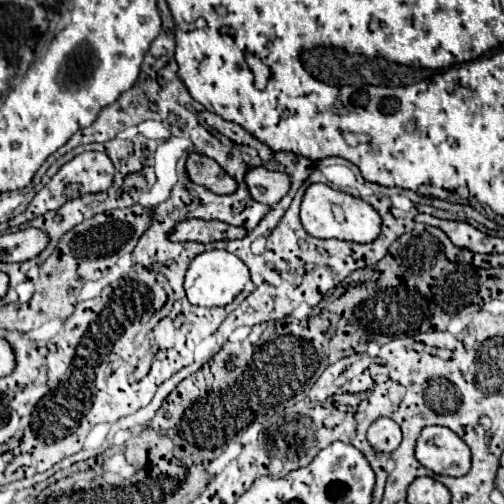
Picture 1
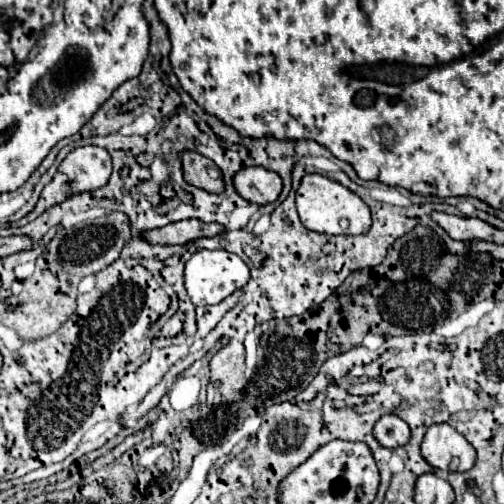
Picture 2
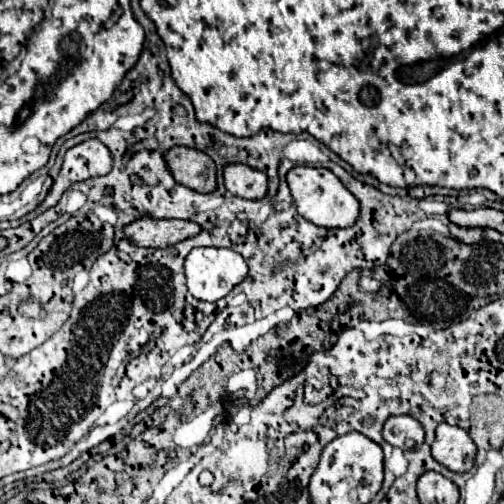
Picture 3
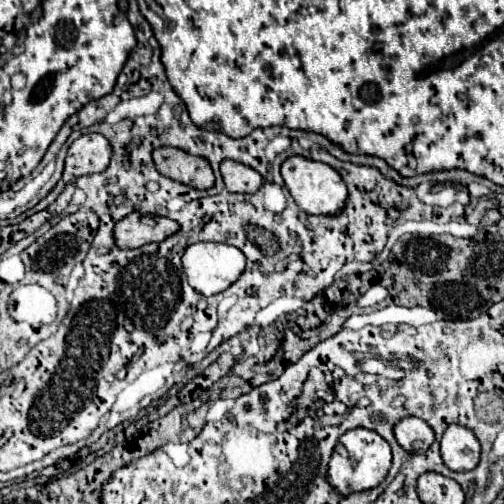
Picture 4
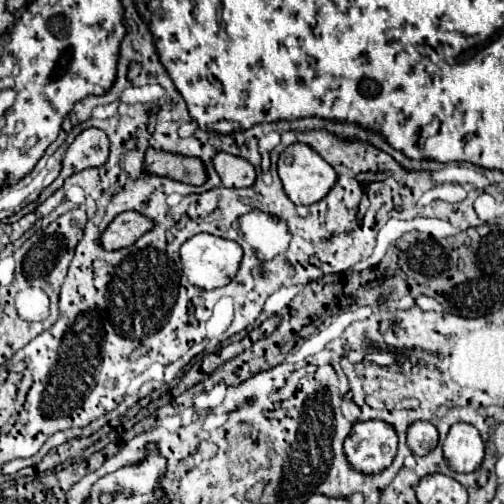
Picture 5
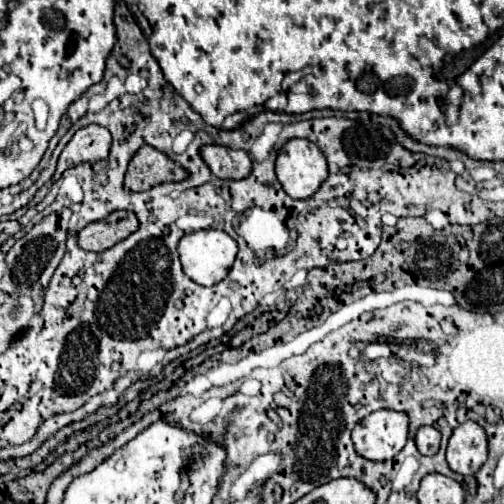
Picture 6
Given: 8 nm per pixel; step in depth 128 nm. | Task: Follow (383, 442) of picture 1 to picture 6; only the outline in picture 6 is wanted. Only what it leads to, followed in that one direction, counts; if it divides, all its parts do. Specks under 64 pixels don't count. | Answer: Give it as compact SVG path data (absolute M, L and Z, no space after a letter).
M422 426L422 428L418 428L414 440L416 440L418 452L424 454L424 456L432 456L432 454L436 454L438 448L440 448L440 432L438 432L436 428L432 428L432 426Z

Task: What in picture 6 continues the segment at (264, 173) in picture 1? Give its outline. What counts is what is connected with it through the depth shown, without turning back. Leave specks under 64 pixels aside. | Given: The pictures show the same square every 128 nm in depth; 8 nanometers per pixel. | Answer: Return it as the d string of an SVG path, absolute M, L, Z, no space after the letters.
M210 144L202 148L202 160L210 166L212 174L220 180L242 180L252 172L252 160L246 152Z

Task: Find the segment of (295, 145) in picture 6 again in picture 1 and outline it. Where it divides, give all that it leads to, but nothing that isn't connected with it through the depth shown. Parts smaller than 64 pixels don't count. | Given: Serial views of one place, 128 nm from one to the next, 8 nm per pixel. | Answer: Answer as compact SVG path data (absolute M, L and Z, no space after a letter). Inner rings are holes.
M312 184L306 190L300 218L302 218L304 230L314 238L336 238L336 240L350 240L350 242L366 244L366 242L376 240L382 230L382 218L368 202L348 196L340 190L334 190L328 184ZM338 210L340 210L340 216L338 216Z

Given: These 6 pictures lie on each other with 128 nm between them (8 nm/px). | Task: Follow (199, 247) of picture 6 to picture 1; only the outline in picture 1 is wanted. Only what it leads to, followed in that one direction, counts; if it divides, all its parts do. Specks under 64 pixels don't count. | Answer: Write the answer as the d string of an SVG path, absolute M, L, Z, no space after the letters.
M210 250L210 252L202 252L190 262L184 288L188 300L196 306L226 306L244 290L248 282L250 282L250 272L238 256L226 250Z

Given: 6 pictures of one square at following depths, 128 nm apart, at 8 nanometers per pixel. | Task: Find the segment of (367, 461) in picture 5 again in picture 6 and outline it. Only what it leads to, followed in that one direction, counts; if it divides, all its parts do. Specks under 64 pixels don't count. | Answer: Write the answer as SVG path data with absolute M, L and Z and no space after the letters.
M378 410L368 414L352 430L356 452L372 462L384 462L396 456L408 436L408 416L404 412Z

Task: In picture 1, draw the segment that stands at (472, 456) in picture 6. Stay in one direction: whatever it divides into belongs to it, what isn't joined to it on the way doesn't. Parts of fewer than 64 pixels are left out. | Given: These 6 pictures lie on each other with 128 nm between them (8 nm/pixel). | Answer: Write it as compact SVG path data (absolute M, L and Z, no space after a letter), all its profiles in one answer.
M426 426L416 440L416 460L442 476L464 476L470 470L470 448L444 426Z

